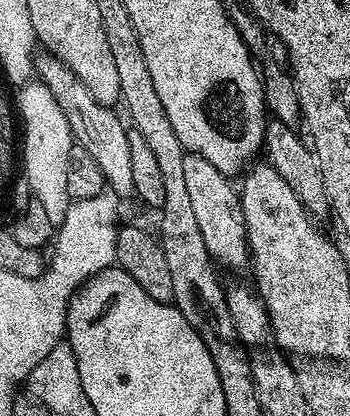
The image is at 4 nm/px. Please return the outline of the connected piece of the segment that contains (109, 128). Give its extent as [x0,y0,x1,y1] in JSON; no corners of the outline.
[34,50,135,197]

